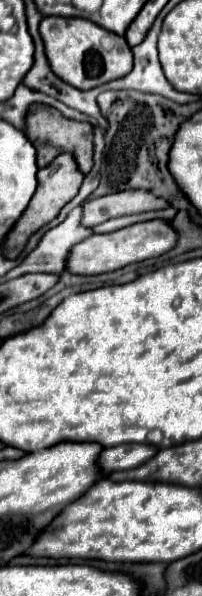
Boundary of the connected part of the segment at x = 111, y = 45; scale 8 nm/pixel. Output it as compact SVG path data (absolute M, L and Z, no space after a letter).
M44 17L40 23L46 57L52 71L76 89L92 89L120 79L132 71L132 51L122 35L116 35L84 17Z

